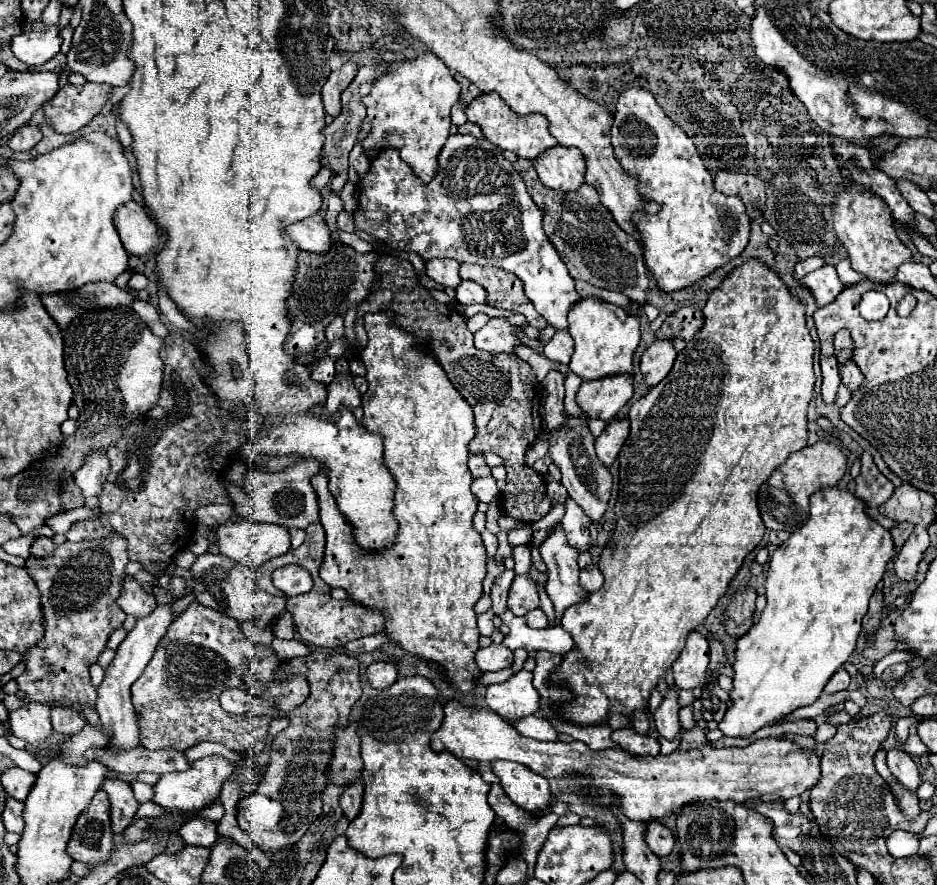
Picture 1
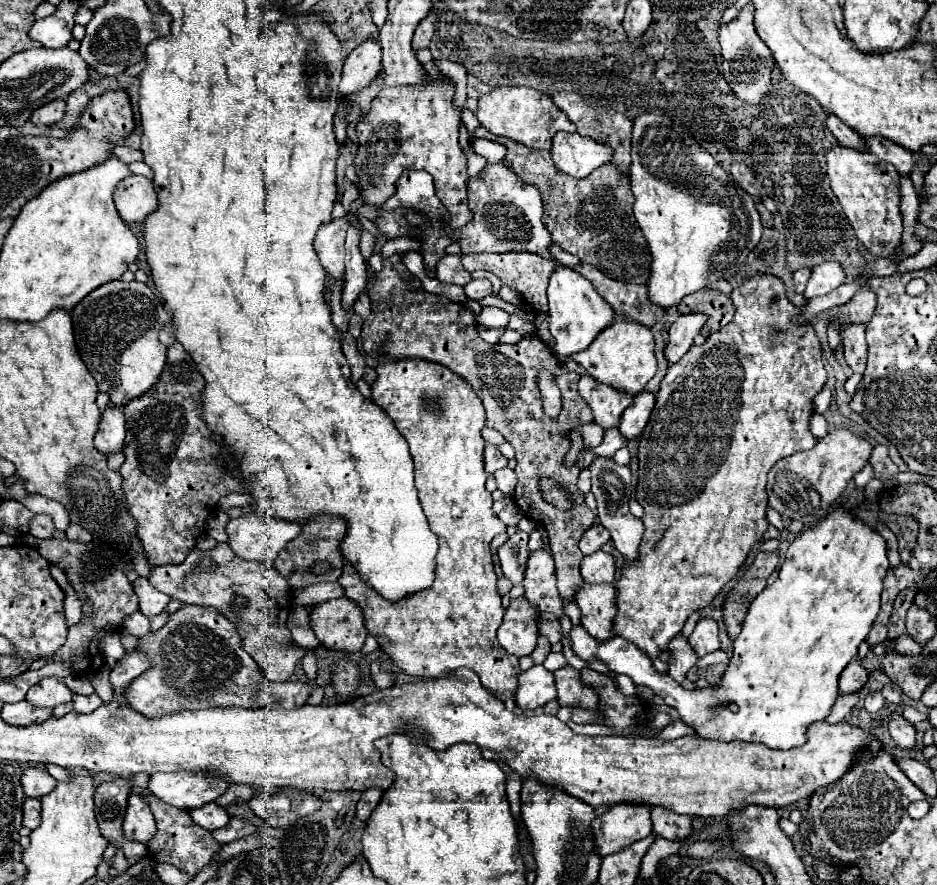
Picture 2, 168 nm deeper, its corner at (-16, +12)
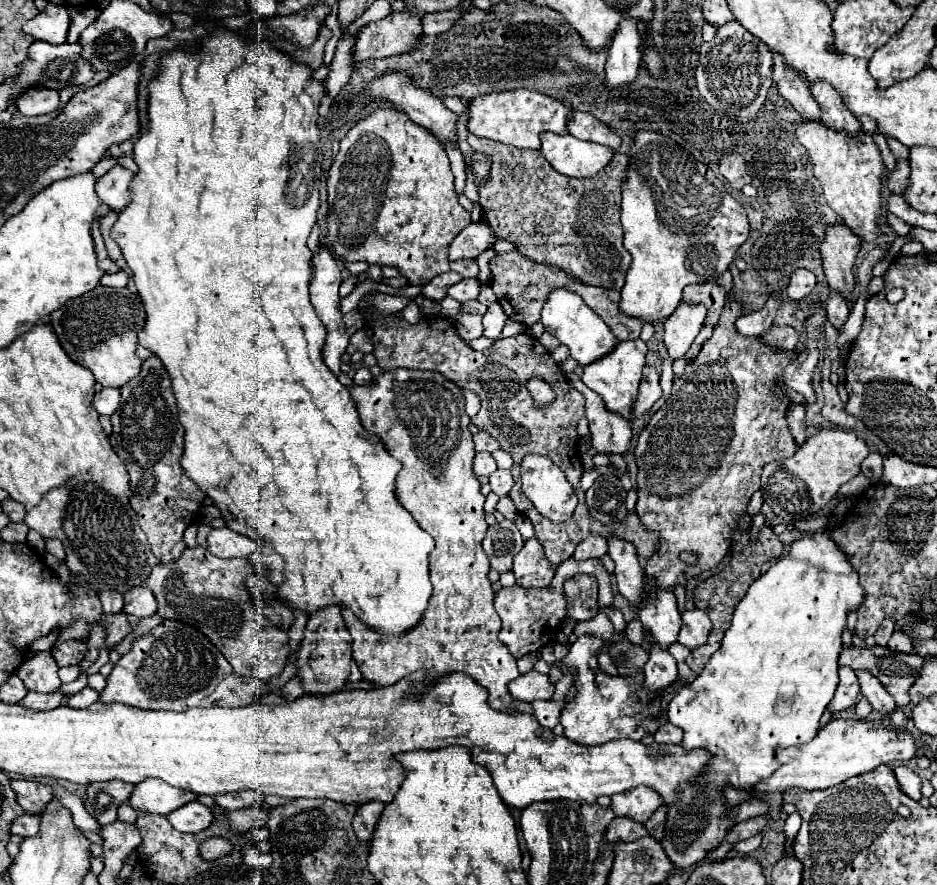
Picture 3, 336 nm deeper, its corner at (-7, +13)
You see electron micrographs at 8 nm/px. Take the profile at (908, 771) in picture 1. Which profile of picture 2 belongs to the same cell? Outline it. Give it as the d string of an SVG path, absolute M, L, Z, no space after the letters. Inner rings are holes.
M890 713L888 717L888 731L892 735L892 739L900 745L900 747L906 747L906 749L912 749L914 743L916 743L916 731L912 727L910 721L906 721L900 713Z

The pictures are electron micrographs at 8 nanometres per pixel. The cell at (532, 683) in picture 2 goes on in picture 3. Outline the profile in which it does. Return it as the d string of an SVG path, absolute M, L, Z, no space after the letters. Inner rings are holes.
M535 670L527 672L527 674L521 674L519 678L511 680L507 684L511 696L515 700L521 700L521 702L533 702L533 700L549 700L553 696L553 690L555 686L549 682L549 676L545 674L539 674Z

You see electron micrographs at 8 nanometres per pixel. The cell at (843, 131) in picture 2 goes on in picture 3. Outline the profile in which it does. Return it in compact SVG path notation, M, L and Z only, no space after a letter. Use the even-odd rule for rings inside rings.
M773 54L773 80L777 82L783 98L787 98L803 118L821 120L819 104L815 104L815 96L811 96L807 80L803 80L795 70L787 68L779 54Z

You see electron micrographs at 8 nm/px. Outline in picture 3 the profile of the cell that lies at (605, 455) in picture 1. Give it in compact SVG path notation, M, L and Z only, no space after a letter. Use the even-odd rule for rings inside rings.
M645 366L643 368L643 380L639 384L639 396L635 400L635 408L631 408L631 418L647 416L651 406L661 398L661 386L659 386L659 374L655 368Z

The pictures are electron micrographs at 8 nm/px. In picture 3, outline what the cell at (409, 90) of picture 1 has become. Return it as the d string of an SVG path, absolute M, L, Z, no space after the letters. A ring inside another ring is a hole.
M381 104L369 118L361 118L341 140L341 150L327 172L327 192L329 232L325 242L333 248L333 254L347 262L367 260L369 264L397 266L409 284L423 286L433 276L447 272L447 248L471 222L471 214L459 204L455 194L455 178L441 140L389 104Z

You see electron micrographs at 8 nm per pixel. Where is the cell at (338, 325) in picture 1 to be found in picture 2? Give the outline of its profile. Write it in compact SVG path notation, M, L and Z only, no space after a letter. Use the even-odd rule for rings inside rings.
M350 227L346 237L346 287L342 293L344 309L350 309L358 299L360 291L366 287L366 265L358 249L358 229Z

